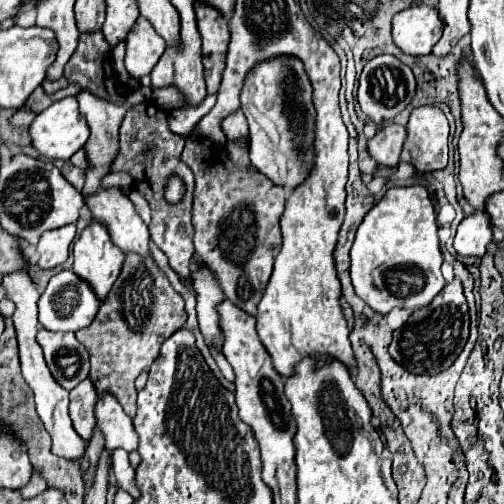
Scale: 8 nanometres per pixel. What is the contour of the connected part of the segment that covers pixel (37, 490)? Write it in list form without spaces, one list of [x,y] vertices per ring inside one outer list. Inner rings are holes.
[[[33,470],[31,480],[25,484],[25,488],[21,490],[21,494],[23,494],[23,498],[33,498],[33,496],[45,492],[45,490],[47,490],[47,482],[45,482],[45,478],[43,478],[37,470]]]

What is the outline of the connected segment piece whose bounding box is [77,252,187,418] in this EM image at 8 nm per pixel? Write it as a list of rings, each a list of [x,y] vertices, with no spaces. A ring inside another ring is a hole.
[[[127,254],[123,270],[109,292],[109,302],[99,308],[89,328],[77,332],[77,340],[91,354],[89,380],[93,382],[97,396],[113,394],[123,406],[127,416],[135,416],[135,378],[143,368],[149,368],[161,344],[179,330],[187,320],[183,298],[173,290],[165,272],[155,264],[151,256]]]

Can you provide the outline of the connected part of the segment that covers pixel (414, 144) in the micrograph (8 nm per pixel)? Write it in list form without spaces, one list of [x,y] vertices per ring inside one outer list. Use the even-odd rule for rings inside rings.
[[[421,106],[411,112],[407,140],[401,162],[415,166],[419,174],[443,170],[447,166],[449,122],[437,106]]]

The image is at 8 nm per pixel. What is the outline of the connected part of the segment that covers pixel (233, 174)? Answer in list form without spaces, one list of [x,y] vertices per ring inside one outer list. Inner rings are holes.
[[[191,134],[185,140],[183,162],[195,174],[195,252],[203,262],[213,266],[225,296],[247,314],[255,314],[281,246],[279,216],[285,206],[285,188],[273,184],[257,170],[237,168],[225,144],[213,142],[201,134]],[[263,264],[271,264],[269,274],[263,270]]]

